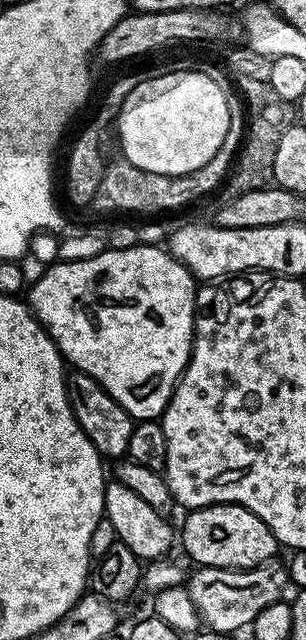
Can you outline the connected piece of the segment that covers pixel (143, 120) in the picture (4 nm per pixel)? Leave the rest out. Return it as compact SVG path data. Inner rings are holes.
M175 70L172 74L159 74L156 78L144 77L137 84L137 88L133 88L133 92L129 92L129 96L123 101L123 108L120 110L117 119L118 126L119 146L123 149L122 157L126 161L145 172L188 174L205 164L209 164L209 160L213 160L213 156L217 156L217 148L221 148L221 144L225 144L225 132L229 132L229 104L225 104L225 92L221 92L221 88L217 88L217 84L212 80L210 73L204 72L202 74L199 70Z

